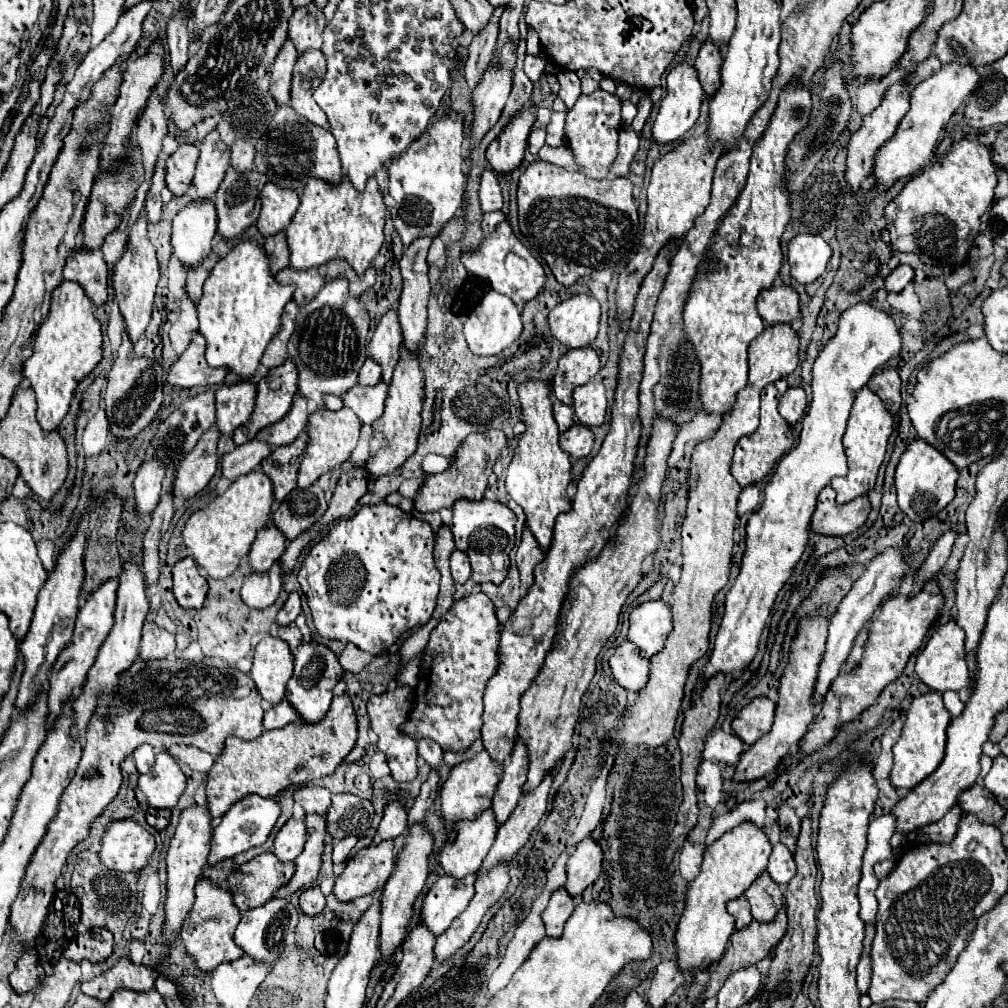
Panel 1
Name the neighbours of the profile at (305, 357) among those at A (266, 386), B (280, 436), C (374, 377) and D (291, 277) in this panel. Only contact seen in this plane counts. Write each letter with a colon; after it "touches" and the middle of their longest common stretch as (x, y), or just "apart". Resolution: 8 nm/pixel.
A: touches (296, 371)
B: touches (302, 395)
C: touches (360, 370)
D: touches (314, 296)

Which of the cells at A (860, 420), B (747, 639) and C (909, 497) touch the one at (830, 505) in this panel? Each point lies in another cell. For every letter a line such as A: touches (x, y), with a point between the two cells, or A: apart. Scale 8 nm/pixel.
A: touches (847, 501)
B: touches (815, 507)
C: apart

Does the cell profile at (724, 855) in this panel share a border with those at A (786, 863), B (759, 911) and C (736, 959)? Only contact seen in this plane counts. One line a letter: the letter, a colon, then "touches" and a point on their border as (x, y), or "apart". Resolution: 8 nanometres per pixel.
A: touches (768, 857)
B: touches (753, 881)
C: touches (724, 950)

